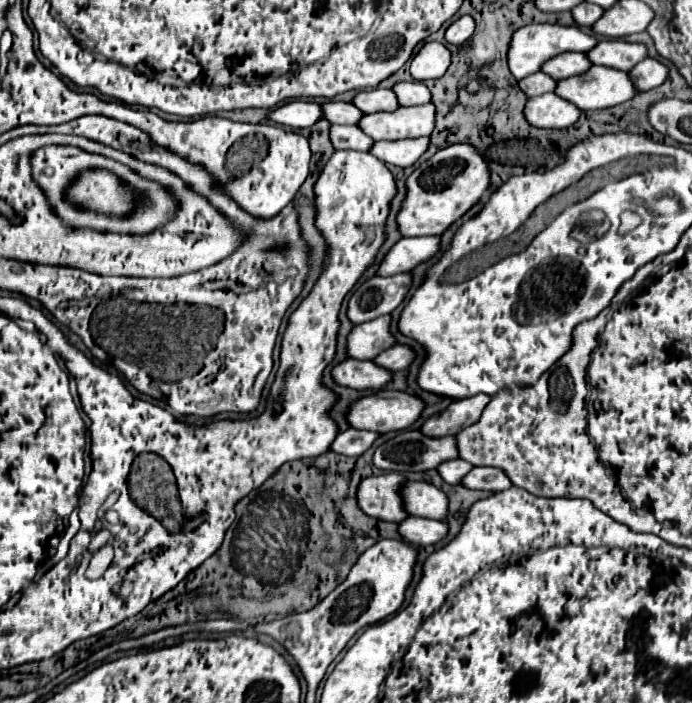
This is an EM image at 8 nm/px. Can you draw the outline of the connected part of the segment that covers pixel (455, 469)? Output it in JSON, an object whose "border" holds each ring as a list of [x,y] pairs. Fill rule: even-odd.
{"border":[[[456,458],[456,460],[450,460],[450,462],[442,462],[436,470],[438,470],[438,474],[442,476],[444,482],[460,484],[460,480],[472,470],[472,466],[468,462],[464,462],[464,460]]]}

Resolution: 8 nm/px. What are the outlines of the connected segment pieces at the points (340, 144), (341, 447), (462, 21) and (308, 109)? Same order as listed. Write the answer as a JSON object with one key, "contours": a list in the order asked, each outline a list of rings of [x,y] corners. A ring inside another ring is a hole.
{"contours":[[[[332,126],[330,140],[336,150],[362,150],[368,152],[372,138],[366,136],[358,126]]],[[[348,428],[346,432],[340,432],[336,436],[330,450],[336,454],[342,454],[342,456],[354,456],[356,458],[356,456],[364,454],[374,444],[374,440],[378,436],[380,434],[376,434],[376,432],[360,432],[360,430]]],[[[460,16],[456,22],[452,22],[446,30],[444,40],[448,44],[462,44],[466,38],[470,38],[474,32],[474,20],[470,16]]],[[[294,100],[284,106],[278,106],[268,114],[268,120],[282,126],[290,126],[290,128],[308,128],[320,118],[322,118],[320,104],[302,102],[302,100]]]]}

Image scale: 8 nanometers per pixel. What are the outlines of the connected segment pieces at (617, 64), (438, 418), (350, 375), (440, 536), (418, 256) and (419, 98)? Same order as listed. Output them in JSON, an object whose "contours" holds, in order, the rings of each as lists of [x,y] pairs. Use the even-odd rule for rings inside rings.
{"contours":[[[[600,40],[594,50],[586,52],[586,58],[590,58],[592,64],[610,66],[624,72],[634,68],[646,56],[648,52],[644,44],[630,44],[624,40]]],[[[476,394],[472,398],[452,402],[444,412],[438,412],[438,414],[430,416],[422,424],[420,432],[430,436],[430,438],[454,436],[464,426],[470,426],[470,424],[478,422],[478,418],[480,418],[480,414],[482,414],[482,410],[486,408],[488,402],[490,402],[490,396],[486,396],[486,394]]],[[[344,360],[332,370],[332,378],[336,384],[354,388],[354,390],[380,390],[384,388],[392,374],[370,360]]],[[[410,516],[398,524],[398,534],[412,546],[430,546],[446,538],[448,526],[440,520]]],[[[426,236],[426,238],[402,238],[398,240],[384,260],[378,266],[378,276],[394,276],[400,272],[410,272],[420,262],[430,260],[440,248],[438,236]]],[[[396,82],[392,92],[398,98],[400,106],[416,106],[416,104],[428,104],[430,102],[430,90],[422,82]]]]}

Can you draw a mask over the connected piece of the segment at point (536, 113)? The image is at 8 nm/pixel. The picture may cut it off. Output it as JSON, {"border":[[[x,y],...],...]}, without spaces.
{"border":[[[550,92],[538,98],[528,98],[524,114],[528,124],[536,128],[568,128],[578,120],[580,110]]]}

